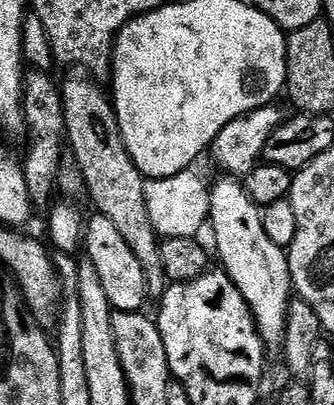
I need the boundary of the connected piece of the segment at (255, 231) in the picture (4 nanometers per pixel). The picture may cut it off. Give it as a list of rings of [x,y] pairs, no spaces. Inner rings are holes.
[[[243,188],[213,189],[210,230],[211,228],[216,237],[216,250],[220,253],[219,265],[228,273],[230,280],[234,280],[238,292],[242,292],[256,321],[260,339],[264,341],[265,347],[283,347],[288,306],[294,300],[294,287],[285,247],[274,244],[274,240],[266,236],[261,207],[250,200]]]

